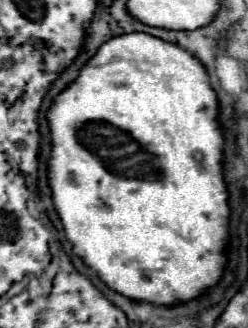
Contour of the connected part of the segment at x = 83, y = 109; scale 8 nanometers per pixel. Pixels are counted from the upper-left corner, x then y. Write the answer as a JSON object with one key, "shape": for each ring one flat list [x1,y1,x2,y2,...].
{"shape":[[145,32,135,34,121,34,115,38,109,38,99,46,99,50,85,62,85,66,79,70,77,78,55,96,55,100,49,106,47,122,49,122,49,134,51,134,51,154,47,160,47,180,51,188,51,198,55,204,55,210,61,218,63,230,67,240,73,244,73,252,91,268,97,272,97,276,119,294,151,302,151,304,177,304,187,302,199,292,207,290,209,286,215,286,221,278,221,268,225,266,225,244,227,244,227,224,229,224,229,204,227,204,227,188,223,182,223,134,217,122,217,94,209,84,207,72,203,64,189,54,187,50,179,48,177,44,163,42,161,38,155,38]]}

